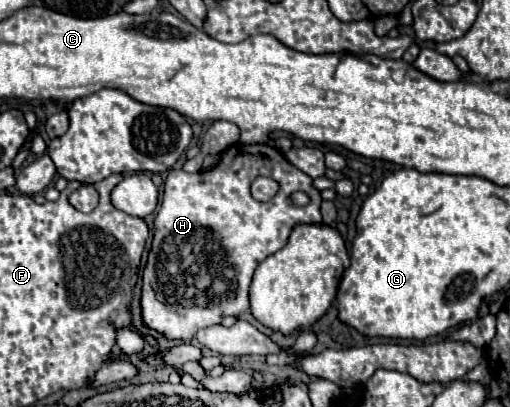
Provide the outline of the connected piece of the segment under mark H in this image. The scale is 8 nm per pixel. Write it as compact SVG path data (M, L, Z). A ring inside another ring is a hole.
M235 143L235 145L231 145L231 147L221 155L217 167L213 167L213 169L209 169L209 171L203 171L203 173L193 173L193 175L191 175L191 173L185 173L183 169L171 169L169 175L167 175L167 179L165 179L163 203L161 203L161 209L159 209L159 213L157 213L157 217L155 217L155 223L153 223L153 227L155 227L155 231L153 231L153 247L151 247L151 251L149 251L149 259L147 259L147 265L145 265L145 269L143 269L141 319L143 319L145 327L149 327L151 331L157 331L159 335L163 335L163 337L169 339L169 341L187 341L187 339L193 339L193 337L195 337L197 329L207 327L207 325L217 325L217 323L221 323L221 319L223 319L225 315L235 315L235 317L239 317L241 313L249 311L249 285L251 285L253 271L257 269L257 265L259 265L261 261L265 261L269 255L273 255L275 251L279 251L279 249L287 243L287 237L289 237L289 233L291 233L291 229L293 229L295 225L299 225L299 223L321 223L319 205L321 205L321 195L319 195L319 191L311 185L311 177L305 175L305 173L301 173L297 167L293 167L293 165L285 159L285 155L281 155L279 149L269 147L269 145L241 145L241 143ZM259 175L271 177L271 179L275 179L275 181L279 183L277 195L275 195L271 201L267 201L267 203L255 201L255 199L251 197L251 191L249 191L251 181L253 181L255 177L259 177ZM295 191L307 193L309 199L311 199L309 205L305 205L305 207L295 207L295 205L291 205L289 195L295 193Z

